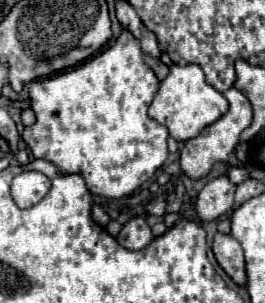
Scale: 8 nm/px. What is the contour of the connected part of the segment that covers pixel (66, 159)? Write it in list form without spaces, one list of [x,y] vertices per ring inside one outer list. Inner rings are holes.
[[[124,29],[116,43],[96,59],[86,61],[82,67],[74,67],[30,83],[28,93],[32,111],[36,113],[36,123],[24,129],[22,139],[32,149],[34,157],[52,161],[62,173],[80,173],[92,195],[110,199],[130,195],[142,183],[146,183],[168,157],[168,129],[148,115],[148,107],[158,91],[158,83],[160,81],[156,79],[154,71],[142,61],[140,43]]]

